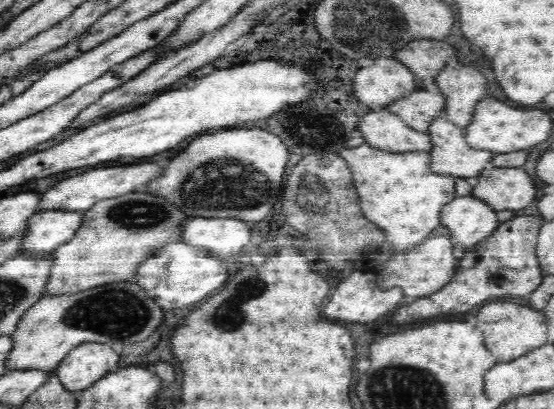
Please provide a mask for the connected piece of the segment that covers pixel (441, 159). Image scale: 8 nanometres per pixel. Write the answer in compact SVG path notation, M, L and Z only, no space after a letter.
M443 114L432 116L426 131L429 136L427 168L434 173L470 179L491 158L492 152L470 147L465 142L463 128L448 121Z

